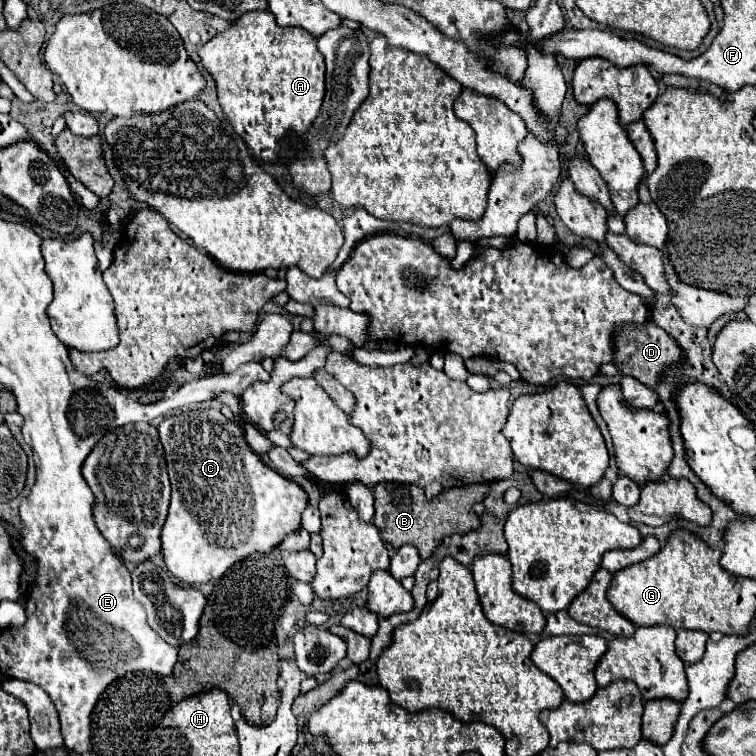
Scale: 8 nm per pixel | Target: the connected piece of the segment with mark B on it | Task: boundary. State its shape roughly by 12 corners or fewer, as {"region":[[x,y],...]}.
{"region":[[413,484],[373,488],[373,524],[393,548],[429,558],[481,526],[487,484],[427,500]]}

